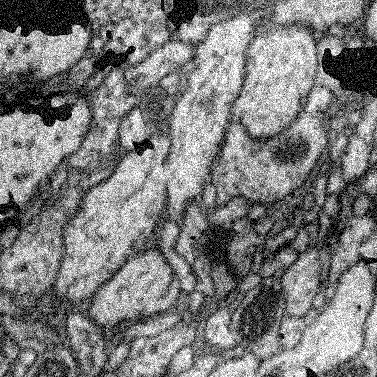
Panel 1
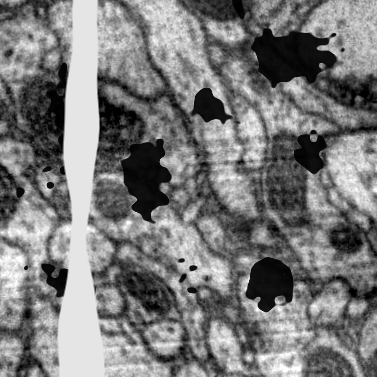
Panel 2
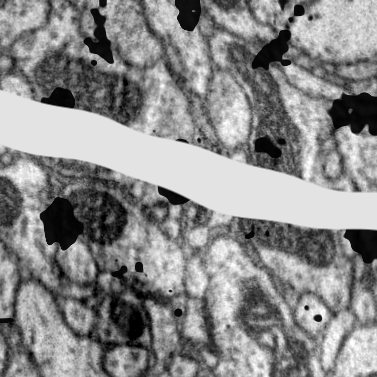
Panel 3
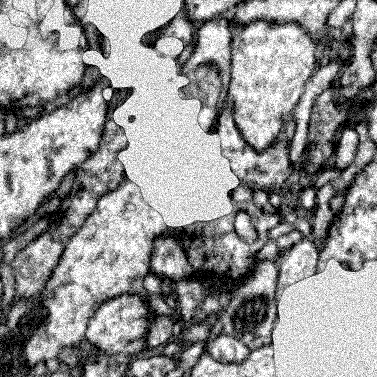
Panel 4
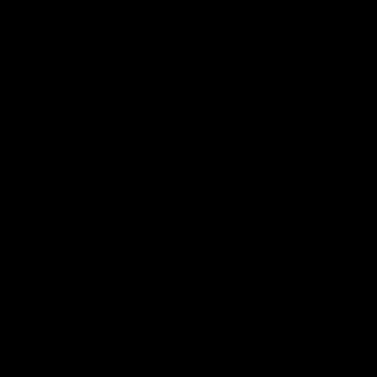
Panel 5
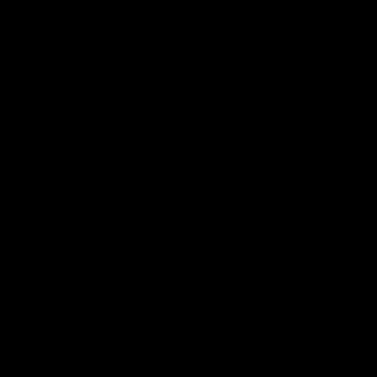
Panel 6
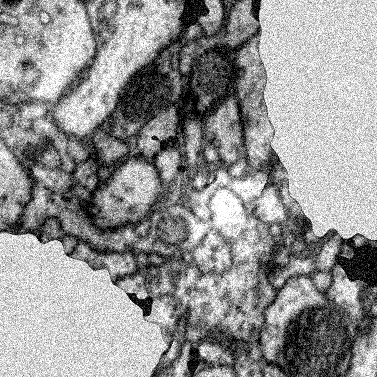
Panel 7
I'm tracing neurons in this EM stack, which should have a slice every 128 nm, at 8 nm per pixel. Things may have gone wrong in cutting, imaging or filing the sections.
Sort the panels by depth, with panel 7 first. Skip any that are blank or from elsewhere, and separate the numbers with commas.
7, 4, 1, 2, 3

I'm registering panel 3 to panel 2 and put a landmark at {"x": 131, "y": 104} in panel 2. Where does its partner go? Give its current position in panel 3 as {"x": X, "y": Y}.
{"x": 125, "y": 79}

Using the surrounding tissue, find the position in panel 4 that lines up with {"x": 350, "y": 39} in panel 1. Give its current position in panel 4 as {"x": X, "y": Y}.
{"x": 344, "y": 23}

